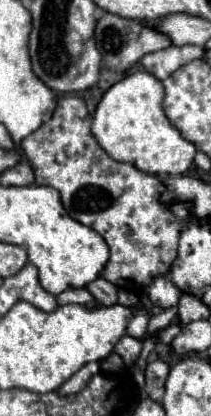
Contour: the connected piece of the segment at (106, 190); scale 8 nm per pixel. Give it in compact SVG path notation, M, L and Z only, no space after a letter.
M63 97L53 113L53 119L43 123L39 131L31 133L23 143L21 149L25 153L27 163L35 173L37 185L49 185L61 193L61 203L65 211L77 219L79 223L95 229L109 245L111 257L103 269L103 279L119 285L123 281L133 281L139 287L147 287L151 279L159 275L167 275L171 263L177 255L179 235L187 225L187 203L179 205L161 205L159 195L163 191L163 183L157 175L147 175L135 169L129 163L113 161L95 141L91 133L91 117L85 107L85 101L79 97Z

